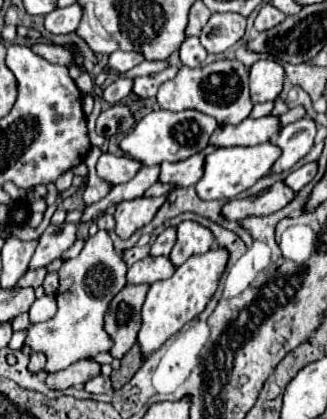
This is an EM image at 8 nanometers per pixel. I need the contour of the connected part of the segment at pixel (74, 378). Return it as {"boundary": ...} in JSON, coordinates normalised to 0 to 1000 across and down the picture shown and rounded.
{"boundary":[[[269,854],[269,859],[239,859],[232,869],[208,874],[202,883],[147,893],[141,916],[159,931],[196,931],[196,926],[214,926],[214,921],[251,921],[300,893],[306,893],[306,869],[281,854]]]}

